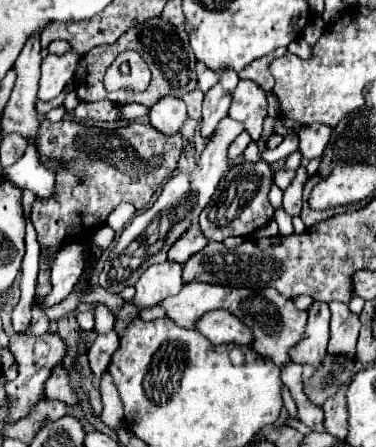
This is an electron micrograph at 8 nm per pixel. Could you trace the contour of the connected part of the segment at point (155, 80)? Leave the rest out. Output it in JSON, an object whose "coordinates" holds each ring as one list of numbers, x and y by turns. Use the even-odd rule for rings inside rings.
{"coordinates":[[155,17,149,19,129,31,125,31,125,35,121,35,121,39,117,39,117,43,103,47,103,51,99,53,99,59,103,59,103,65,107,65,111,61,111,55,117,55,125,49,133,49,139,51,139,55,143,57,143,61,149,65,153,77,151,83,147,87,147,91,143,93,77,93,77,97,81,101,101,101,101,99,109,99,113,103,141,103,145,107,151,107,153,103,157,103,157,99,161,99,163,95,175,95,175,97,183,97,185,93,193,91,197,87,197,73,195,73,195,55,191,53,189,47,189,37,185,33,183,27,175,27,173,23,165,21,163,17]]}

